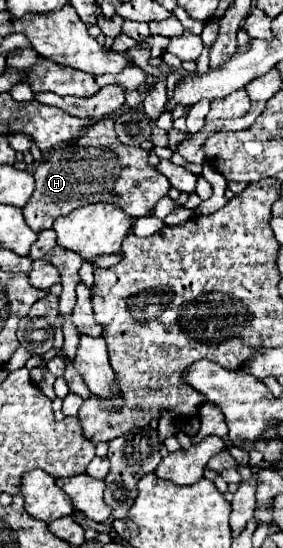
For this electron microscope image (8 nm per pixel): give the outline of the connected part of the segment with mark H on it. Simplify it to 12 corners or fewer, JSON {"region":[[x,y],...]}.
{"region":[[104,118],[36,170],[24,220],[110,202],[146,216],[170,182]]}

